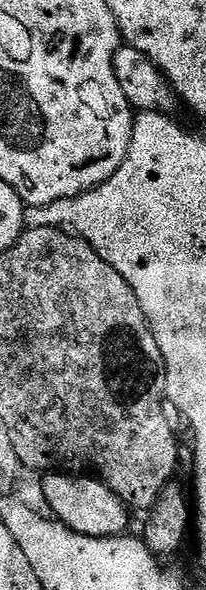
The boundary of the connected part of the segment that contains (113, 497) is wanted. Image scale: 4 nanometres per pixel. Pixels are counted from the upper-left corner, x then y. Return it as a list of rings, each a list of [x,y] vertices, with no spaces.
[[[48,474],[43,479],[44,496],[48,499],[49,506],[52,507],[51,515],[68,528],[73,528],[74,531],[84,533],[87,536],[122,536],[129,531],[129,509],[110,486],[106,486],[95,476],[91,474]]]

